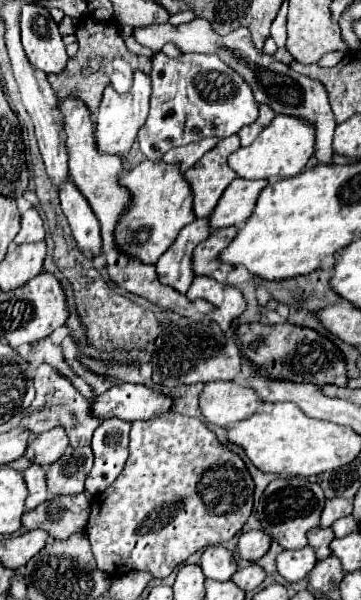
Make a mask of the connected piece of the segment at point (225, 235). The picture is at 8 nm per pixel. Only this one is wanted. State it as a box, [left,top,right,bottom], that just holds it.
[193,227,239,283]

